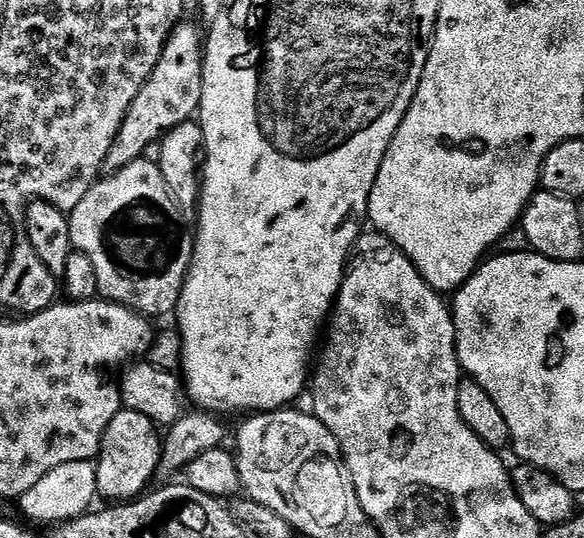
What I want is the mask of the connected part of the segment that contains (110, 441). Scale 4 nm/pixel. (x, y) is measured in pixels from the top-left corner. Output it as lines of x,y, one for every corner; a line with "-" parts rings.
127,408
118,412
116,418
108,422
108,430
94,464
98,496
106,502
129,502
143,495
151,487
150,479
158,476
162,441
159,425
144,418
144,414
136,414

